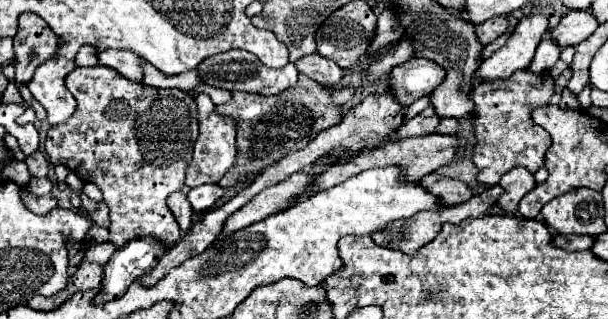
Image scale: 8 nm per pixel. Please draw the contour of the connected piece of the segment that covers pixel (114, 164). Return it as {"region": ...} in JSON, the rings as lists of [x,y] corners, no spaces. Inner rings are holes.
{"region":[[[93,66],[93,68],[75,68],[71,74],[67,74],[67,88],[71,90],[71,94],[77,98],[77,108],[74,114],[65,123],[52,126],[45,141],[45,151],[49,160],[57,166],[57,164],[63,164],[67,166],[71,172],[75,172],[83,182],[93,182],[95,186],[99,186],[99,190],[103,192],[103,202],[109,206],[111,210],[111,226],[109,226],[109,232],[111,232],[111,238],[109,242],[123,246],[127,244],[129,240],[133,238],[139,238],[139,236],[155,236],[159,238],[161,242],[165,242],[167,246],[175,244],[179,238],[181,238],[181,230],[179,230],[179,224],[175,222],[171,210],[167,208],[165,200],[169,194],[181,190],[183,182],[185,182],[185,170],[187,166],[191,164],[191,156],[193,156],[193,146],[195,146],[195,140],[197,140],[197,134],[199,134],[199,124],[197,124],[197,104],[195,104],[195,98],[189,94],[189,92],[183,92],[183,90],[177,90],[177,88],[167,88],[167,90],[161,90],[161,88],[153,88],[153,86],[143,86],[143,84],[131,84],[131,80],[123,80],[123,76],[119,76],[119,72],[111,72],[111,68],[103,68],[103,66]]]}

